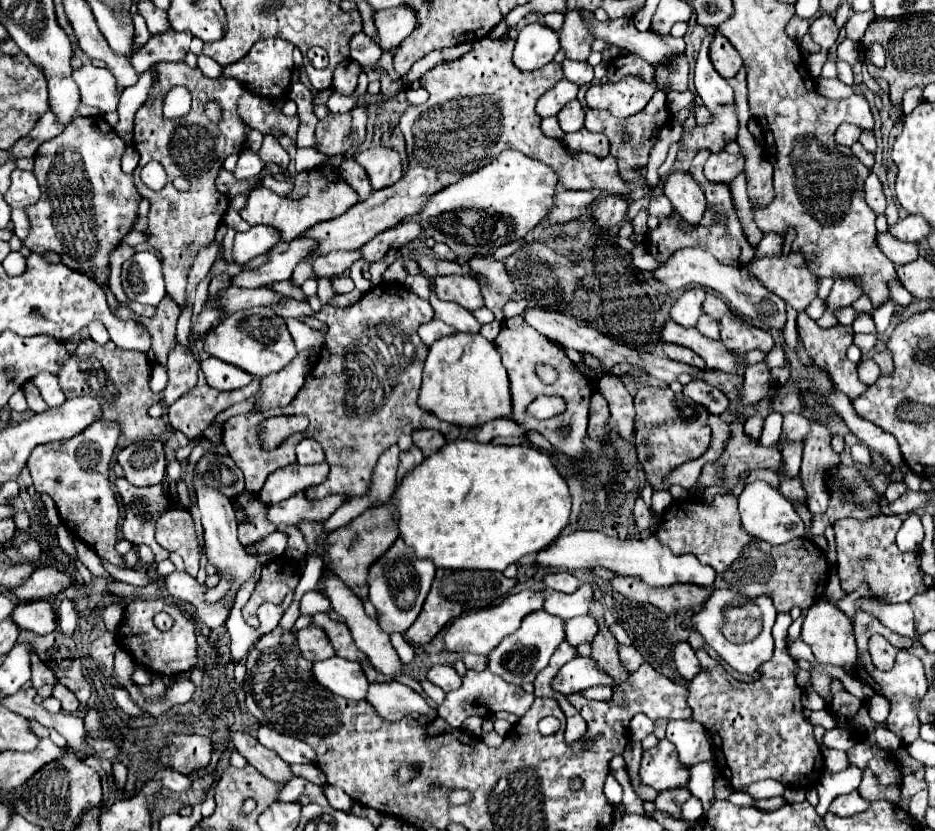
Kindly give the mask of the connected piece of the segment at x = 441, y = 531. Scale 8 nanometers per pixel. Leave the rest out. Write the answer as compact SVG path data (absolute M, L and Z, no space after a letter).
M471 440L447 442L435 454L427 456L419 466L415 466L415 470L411 470L407 476L403 476L403 480L397 484L397 488L393 492L391 506L399 514L397 526L399 526L401 540L409 548L413 548L413 552L419 560L433 560L433 564L437 568L447 568L447 570L499 570L499 572L503 572L509 564L517 564L521 558L541 552L567 526L569 512L571 512L571 494L569 494L567 482L553 466L551 456L543 450L539 450L539 452L537 450L539 448L533 448L533 446L495 446L495 444L479 444L479 442L471 442Z

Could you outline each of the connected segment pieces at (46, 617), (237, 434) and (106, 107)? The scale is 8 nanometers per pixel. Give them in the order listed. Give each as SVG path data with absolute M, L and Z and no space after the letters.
M47 600L17 604L11 612L11 620L15 620L21 630L31 630L35 634L49 634L57 628L55 608Z
M239 414L239 416L229 418L229 420L225 422L225 426L223 426L223 444L227 446L229 456L235 460L235 464L243 470L247 492L253 492L253 494L261 492L261 488L263 488L263 484L265 484L265 480L267 480L269 474L273 474L275 470L279 470L279 468L283 468L283 466L295 462L295 446L297 446L297 442L303 438L301 432L297 432L297 434L289 436L287 440L283 440L277 448L273 448L273 450L263 450L263 446L257 444L257 436L255 436L255 434L257 434L259 424L261 424L265 418L269 418L269 416L265 416L265 414L253 414L253 416Z
M89 62L73 70L71 76L79 86L85 104L99 108L103 114L117 110L117 96L115 96L117 84L107 68L97 68Z

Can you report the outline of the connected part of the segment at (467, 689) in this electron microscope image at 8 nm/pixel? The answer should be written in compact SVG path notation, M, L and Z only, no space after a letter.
M467 670L467 676L463 678L463 686L451 694L447 694L445 702L437 708L439 716L453 728L459 728L463 724L463 720L467 716L485 716L485 714L495 714L499 710L505 710L505 712L511 712L511 714L517 714L517 716L523 716L531 704L533 704L535 696L533 694L527 694L521 686L513 686L513 684L507 684L505 680L501 680L501 676L495 676L491 674L489 670L483 670L483 672L473 672L473 670Z

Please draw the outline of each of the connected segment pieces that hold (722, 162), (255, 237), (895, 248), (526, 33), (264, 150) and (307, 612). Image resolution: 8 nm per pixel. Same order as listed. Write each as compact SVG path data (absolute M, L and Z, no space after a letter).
M741 152L737 154L711 154L705 164L705 176L709 182L731 182L735 176L743 172L745 156Z
M253 226L247 232L239 232L233 242L233 260L237 264L249 264L255 256L271 250L279 242L279 232L269 226Z
M877 234L877 244L881 248L881 252L897 266L897 264L907 264L911 260L915 260L919 256L917 246L913 242L901 242L893 236L887 234Z
M527 24L519 30L513 62L519 70L543 68L559 50L559 36L543 24Z
M265 134L263 146L259 150L259 158L263 162L277 162L283 168L287 168L287 164L289 164L289 154L281 148L281 144L277 142L277 138L271 136L271 134Z
M311 590L311 592L303 594L301 606L299 606L301 616L311 616L311 614L317 614L317 612L327 612L327 610L331 610L331 604L321 592Z

